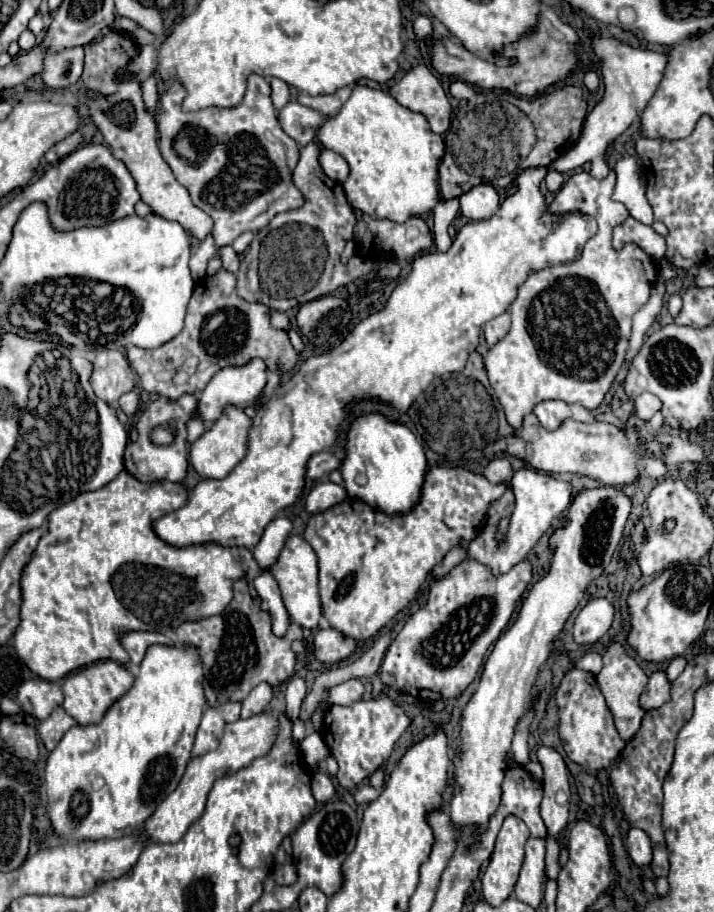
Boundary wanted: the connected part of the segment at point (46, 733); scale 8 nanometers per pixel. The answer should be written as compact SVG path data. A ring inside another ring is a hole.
M56 708L46 720L38 724L38 734L46 746L46 750L54 750L54 746L60 742L60 738L76 724L72 716L64 712L64 708Z

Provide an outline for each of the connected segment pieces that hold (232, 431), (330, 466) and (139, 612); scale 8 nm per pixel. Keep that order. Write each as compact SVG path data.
M226 406L222 416L206 430L206 434L202 434L192 444L190 462L192 462L194 470L202 478L226 478L226 474L230 474L230 470L234 470L234 466L246 456L250 426L252 426L252 418L248 418L244 414L244 410L240 410L236 406Z
M318 452L308 462L308 476L312 480L320 480L328 476L332 470L338 470L342 464L340 458L336 458L332 452Z
M120 472L120 476L116 480L108 482L100 490L80 494L78 498L62 504L48 516L48 534L44 534L40 538L32 562L24 568L24 576L22 576L22 612L20 612L22 622L20 622L20 626L16 628L16 634L14 634L16 654L26 662L26 666L34 674L38 674L44 680L56 682L56 680L64 678L66 674L70 674L72 670L78 670L78 668L88 666L90 662L98 662L98 660L122 662L124 666L128 666L130 658L128 658L126 650L120 644L120 634L132 632L132 630L144 630L144 632L162 632L166 628L174 630L182 622L194 622L194 620L216 616L216 614L220 614L230 604L230 600L232 600L232 586L234 586L236 580L248 580L248 582L252 582L256 578L256 574L260 574L260 566L256 564L256 560L254 560L254 556L252 556L252 552L248 548L224 548L224 546L214 544L214 542L192 544L192 546L186 546L186 548L176 548L176 546L170 546L164 540L160 540L156 536L154 528L152 528L154 522L166 514L164 510L178 510L182 504L186 504L186 500L188 500L188 490L182 484L178 484L178 482L156 480L156 482L146 482L144 484L144 482L136 480L134 476L130 476L128 472Z

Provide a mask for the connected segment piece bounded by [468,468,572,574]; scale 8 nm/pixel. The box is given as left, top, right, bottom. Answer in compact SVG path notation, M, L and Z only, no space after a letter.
M524 468L514 472L512 478L512 490L516 496L516 506L510 516L510 528L504 544L498 544L495 532L492 532L492 526L486 525L478 538L474 538L468 544L468 554L472 560L478 560L486 564L494 574L504 574L512 566L516 566L520 560L528 556L528 552L534 548L534 544L552 528L552 522L570 506L572 502L572 484L566 480L550 478L550 474L542 474L532 468Z

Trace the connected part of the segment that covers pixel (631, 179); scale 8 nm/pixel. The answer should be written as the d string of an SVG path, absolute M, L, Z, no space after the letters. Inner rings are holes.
M624 156L614 166L614 170L616 170L616 186L614 186L612 198L626 204L632 218L650 226L654 222L652 208L646 200L646 180L642 170L638 168L636 158Z

